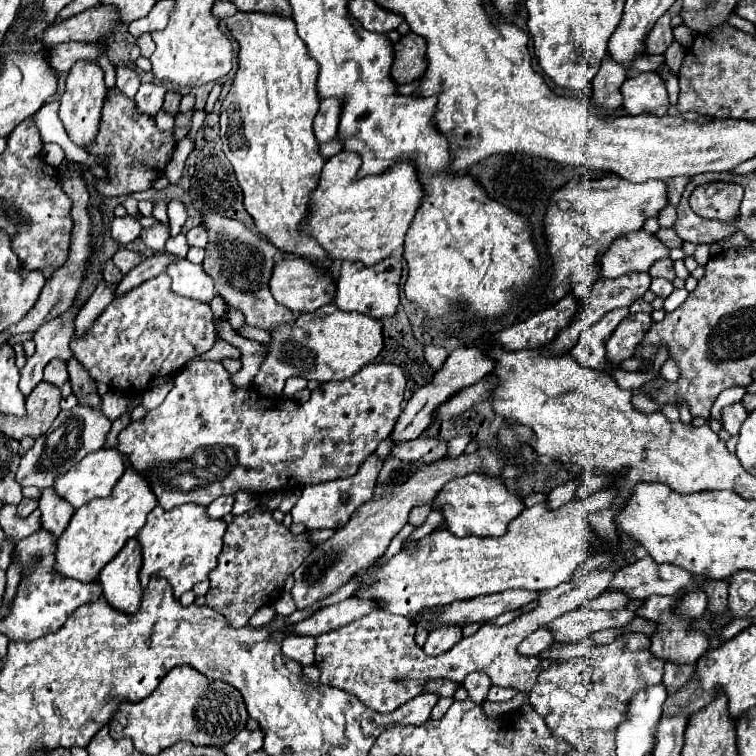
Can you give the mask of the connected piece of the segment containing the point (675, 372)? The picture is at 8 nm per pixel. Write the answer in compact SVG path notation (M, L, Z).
M667 359L667 361L665 361L665 365L661 367L661 377L663 377L663 379L669 379L669 381L677 381L677 379L681 377L679 367L677 367L677 363L675 363L673 359Z

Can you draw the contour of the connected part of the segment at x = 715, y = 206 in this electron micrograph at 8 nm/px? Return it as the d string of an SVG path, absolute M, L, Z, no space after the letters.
M707 183L691 193L691 209L699 217L733 221L739 215L743 187L737 183Z

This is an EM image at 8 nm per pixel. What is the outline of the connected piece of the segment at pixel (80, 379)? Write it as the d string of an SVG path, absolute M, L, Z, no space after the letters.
M73 357L67 359L67 371L71 377L71 385L73 385L73 393L77 397L77 401L81 405L89 405L89 407L101 407L101 397L97 393L97 387L91 379L91 375L85 371L85 367Z

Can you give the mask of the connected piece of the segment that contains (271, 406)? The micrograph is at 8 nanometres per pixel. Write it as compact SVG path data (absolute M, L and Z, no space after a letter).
M195 361L177 373L173 389L157 409L149 411L139 421L131 421L119 433L117 449L125 453L127 463L147 479L157 497L157 505L165 511L183 503L207 507L213 499L233 495L239 489L249 493L291 491L357 473L361 463L389 437L389 431L403 409L405 383L399 365L369 363L349 379L321 383L311 391L309 401L295 403L263 397L255 387L237 389L221 363Z

